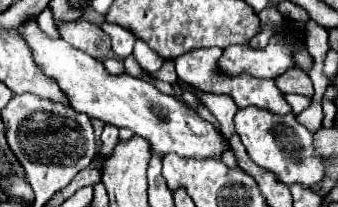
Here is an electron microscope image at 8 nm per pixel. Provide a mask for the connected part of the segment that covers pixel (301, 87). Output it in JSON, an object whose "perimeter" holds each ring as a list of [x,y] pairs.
{"perimeter":[[[290,67],[290,71],[284,71],[282,75],[278,75],[276,87],[282,93],[300,93],[300,95],[308,95],[308,97],[314,95],[312,81],[310,81],[308,73],[304,73],[298,67]]]}

